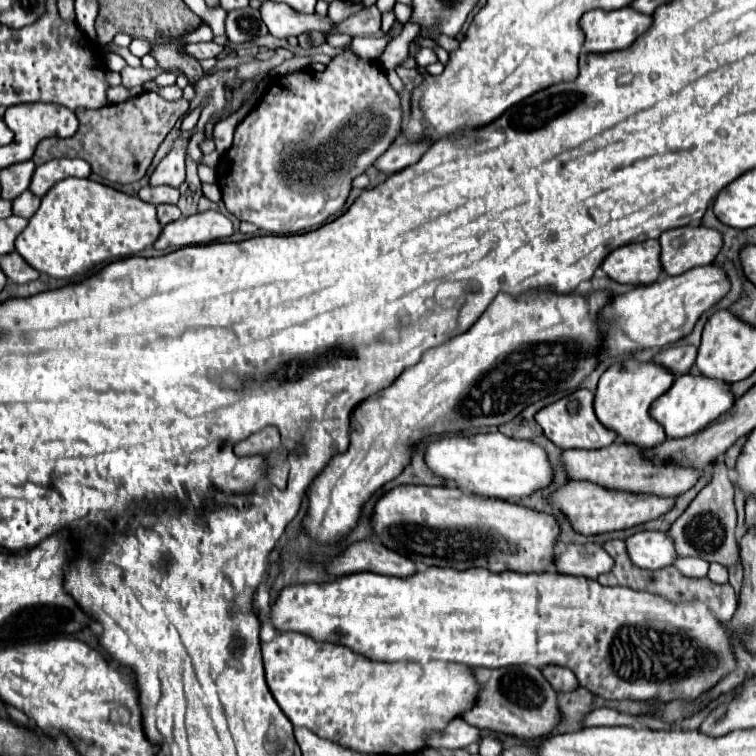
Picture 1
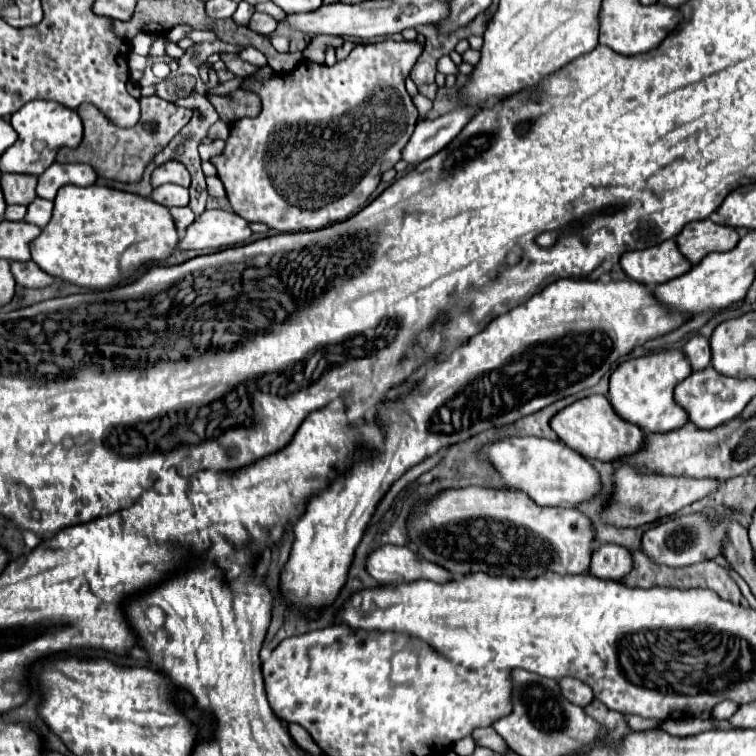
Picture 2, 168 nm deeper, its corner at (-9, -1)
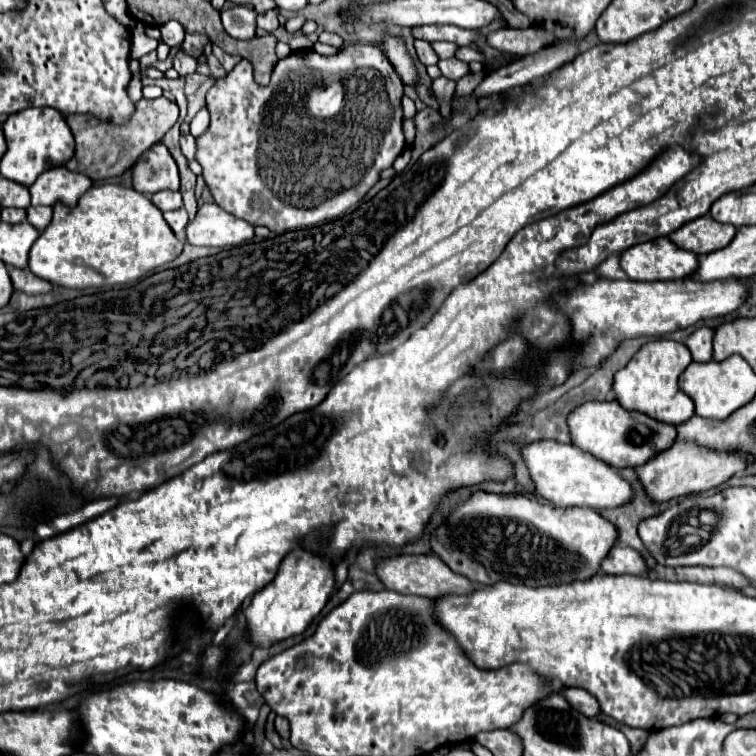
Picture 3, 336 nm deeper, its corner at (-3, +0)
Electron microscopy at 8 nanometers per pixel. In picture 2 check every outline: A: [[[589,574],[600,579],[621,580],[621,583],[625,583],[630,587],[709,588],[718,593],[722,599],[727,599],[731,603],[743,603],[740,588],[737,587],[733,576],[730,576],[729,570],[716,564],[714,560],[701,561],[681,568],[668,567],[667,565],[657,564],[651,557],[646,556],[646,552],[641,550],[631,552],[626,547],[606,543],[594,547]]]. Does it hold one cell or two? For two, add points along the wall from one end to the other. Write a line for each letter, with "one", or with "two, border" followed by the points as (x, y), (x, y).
A: two, border (632, 552), (631, 570), (625, 577), (620, 579)

